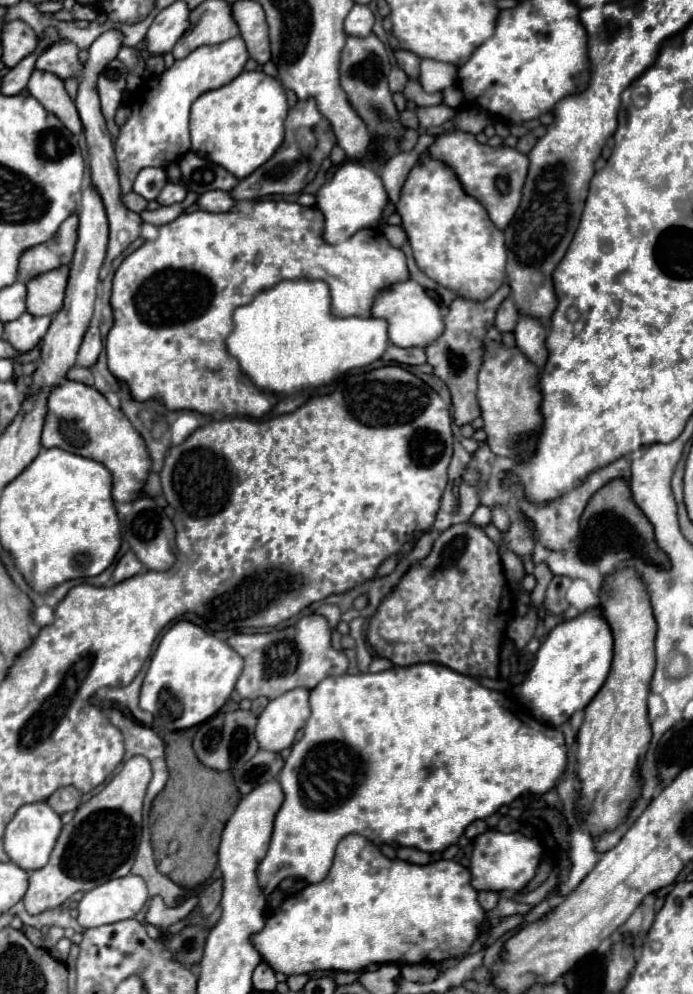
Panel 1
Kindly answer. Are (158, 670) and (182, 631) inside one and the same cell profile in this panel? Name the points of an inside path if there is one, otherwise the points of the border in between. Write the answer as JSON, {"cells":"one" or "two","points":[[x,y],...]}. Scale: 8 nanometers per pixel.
{"cells":"one","points":[[166,650]]}

